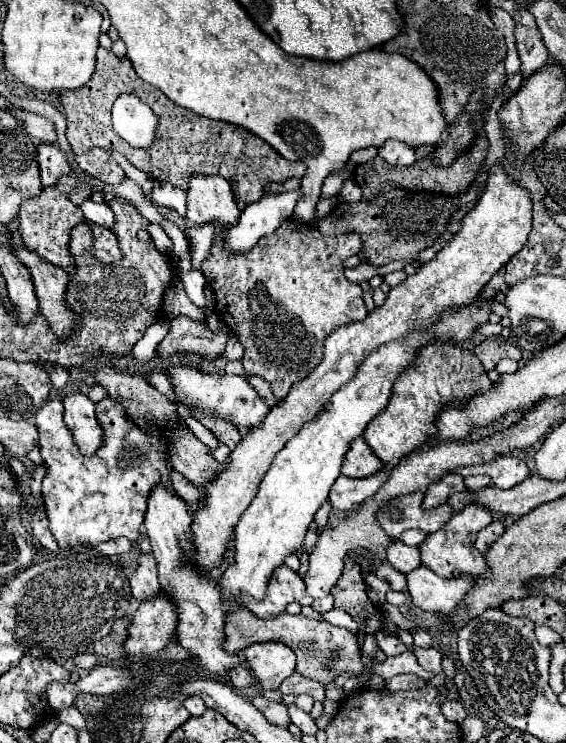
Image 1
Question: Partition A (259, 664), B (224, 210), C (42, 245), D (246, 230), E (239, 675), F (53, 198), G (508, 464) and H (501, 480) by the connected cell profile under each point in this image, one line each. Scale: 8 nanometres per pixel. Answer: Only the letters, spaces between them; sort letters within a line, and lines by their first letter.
A
B
C F
D
E
G H

